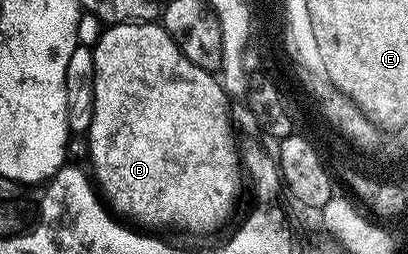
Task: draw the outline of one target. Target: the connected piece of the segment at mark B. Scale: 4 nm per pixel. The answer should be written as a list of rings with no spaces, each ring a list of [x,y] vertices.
[[[163,24],[109,25],[103,31],[105,33],[97,39],[96,45],[91,46],[94,61],[93,119],[86,132],[88,156],[93,169],[91,172],[94,174],[95,182],[102,192],[103,198],[117,214],[122,213],[120,215],[123,218],[129,219],[128,217],[130,217],[142,225],[174,225],[178,229],[184,227],[194,233],[206,233],[210,229],[216,228],[231,213],[232,204],[235,203],[236,196],[240,193],[240,177],[242,178],[238,149],[235,141],[234,143],[232,141],[228,123],[230,98],[225,93],[223,84],[209,70],[190,63],[190,59],[186,59],[186,55],[182,55],[182,51],[174,43],[172,36],[165,31]]]

